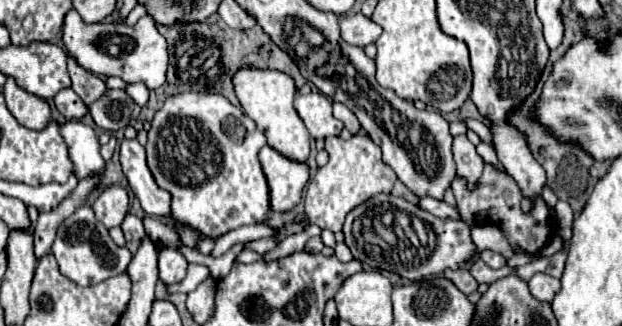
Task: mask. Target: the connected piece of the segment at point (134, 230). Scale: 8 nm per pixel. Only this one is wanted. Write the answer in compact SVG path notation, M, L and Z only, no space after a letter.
M127 214L123 224L123 234L125 234L125 240L141 240L145 236L145 228L143 228L143 222L141 218L133 216L133 214Z

